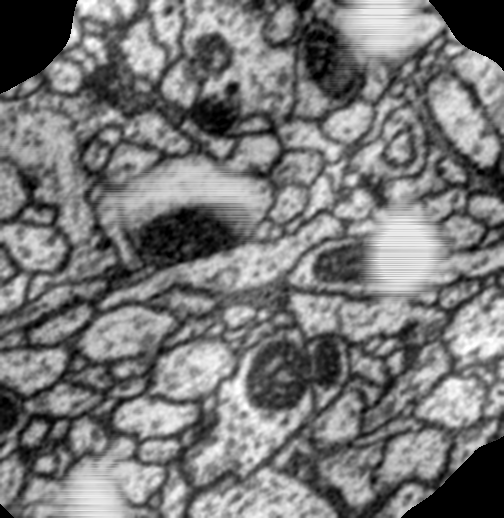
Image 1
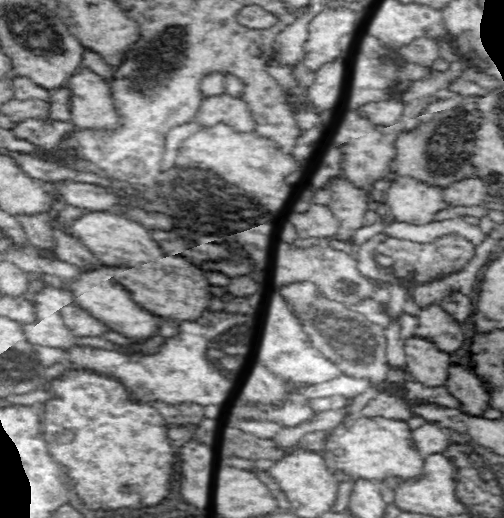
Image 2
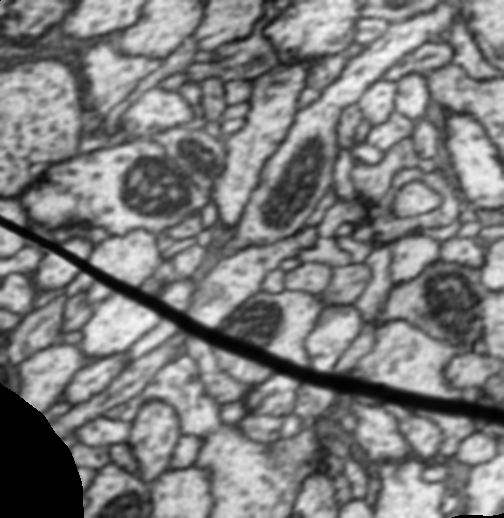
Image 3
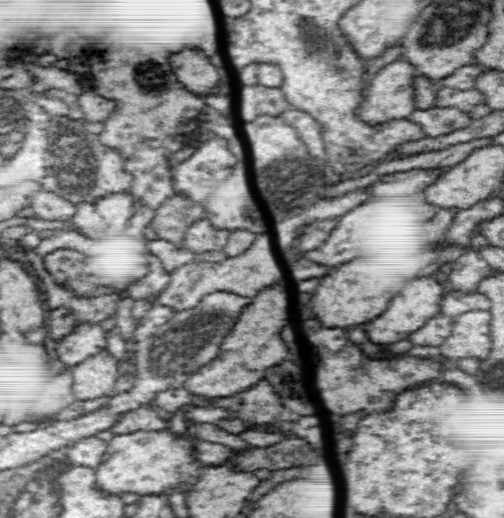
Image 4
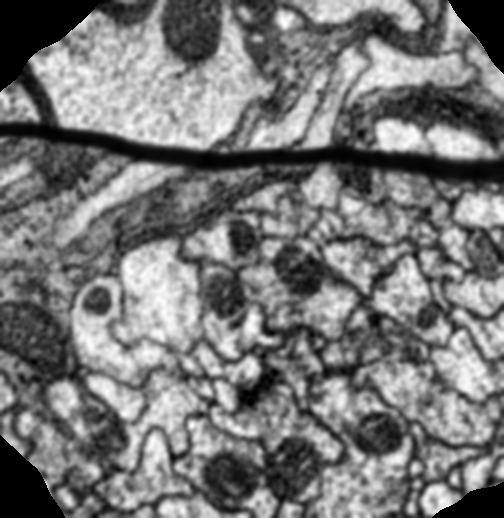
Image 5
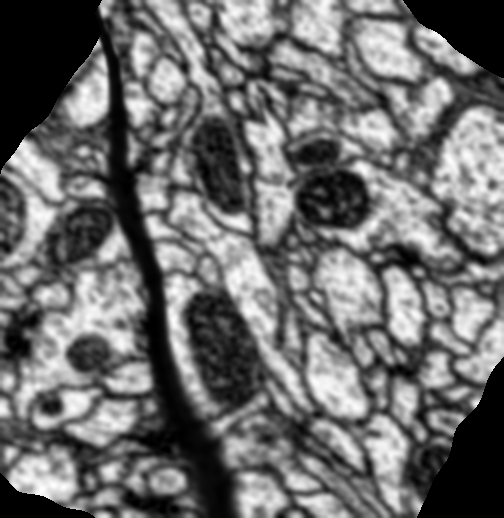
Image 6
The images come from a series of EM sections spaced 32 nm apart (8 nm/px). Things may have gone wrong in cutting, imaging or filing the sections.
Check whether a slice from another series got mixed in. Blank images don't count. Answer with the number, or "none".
5

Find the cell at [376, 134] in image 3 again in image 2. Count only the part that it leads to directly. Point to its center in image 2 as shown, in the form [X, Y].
[433, 323]

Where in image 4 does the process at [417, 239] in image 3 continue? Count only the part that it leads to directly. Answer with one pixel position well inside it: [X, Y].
[106, 218]

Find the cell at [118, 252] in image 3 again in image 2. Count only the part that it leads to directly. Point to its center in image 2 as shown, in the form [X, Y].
[166, 282]

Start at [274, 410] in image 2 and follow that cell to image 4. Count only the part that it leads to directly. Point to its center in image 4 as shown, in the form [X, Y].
[235, 426]

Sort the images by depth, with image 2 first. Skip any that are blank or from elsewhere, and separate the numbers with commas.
2, 4, 6, 1, 3

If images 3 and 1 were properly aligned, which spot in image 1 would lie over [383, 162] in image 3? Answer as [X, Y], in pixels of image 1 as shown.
[417, 198]

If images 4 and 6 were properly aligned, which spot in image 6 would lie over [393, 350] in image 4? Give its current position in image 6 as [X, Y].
[413, 263]

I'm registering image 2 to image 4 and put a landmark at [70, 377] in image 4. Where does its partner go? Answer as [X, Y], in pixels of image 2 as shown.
[448, 365]

